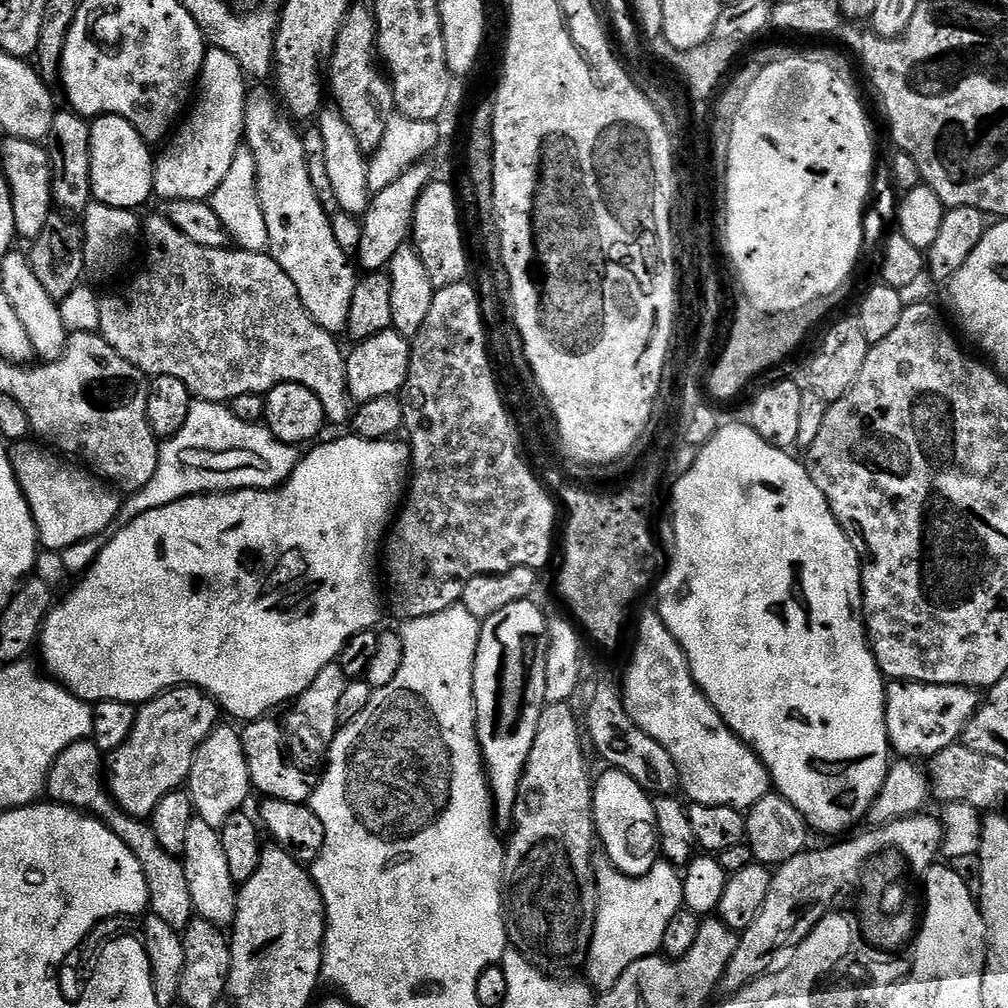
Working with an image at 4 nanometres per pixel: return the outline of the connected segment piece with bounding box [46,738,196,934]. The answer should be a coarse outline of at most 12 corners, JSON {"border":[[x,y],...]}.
{"border":[[66,746],[47,799],[102,821],[146,874],[151,915],[182,934],[196,916],[184,861],[108,792],[105,753]]}

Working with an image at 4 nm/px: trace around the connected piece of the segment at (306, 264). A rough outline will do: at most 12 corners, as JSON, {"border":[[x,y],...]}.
{"border":[[249,91],[268,252],[327,332],[358,272],[314,194],[301,129]]}

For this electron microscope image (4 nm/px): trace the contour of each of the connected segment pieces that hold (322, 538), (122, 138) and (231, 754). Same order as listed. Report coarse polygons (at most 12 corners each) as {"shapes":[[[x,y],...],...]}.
{"shapes":[[[392,438],[111,533],[44,619],[79,700],[251,722],[377,627]],[[121,116],[91,121],[95,203],[140,210],[153,149]],[[218,726],[186,781],[218,830],[250,793],[241,733]]]}

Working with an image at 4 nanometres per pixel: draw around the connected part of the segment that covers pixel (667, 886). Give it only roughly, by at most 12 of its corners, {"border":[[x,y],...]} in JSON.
{"border":[[595,857],[596,925],[586,980],[608,992],[657,955],[685,907],[684,877]]}

